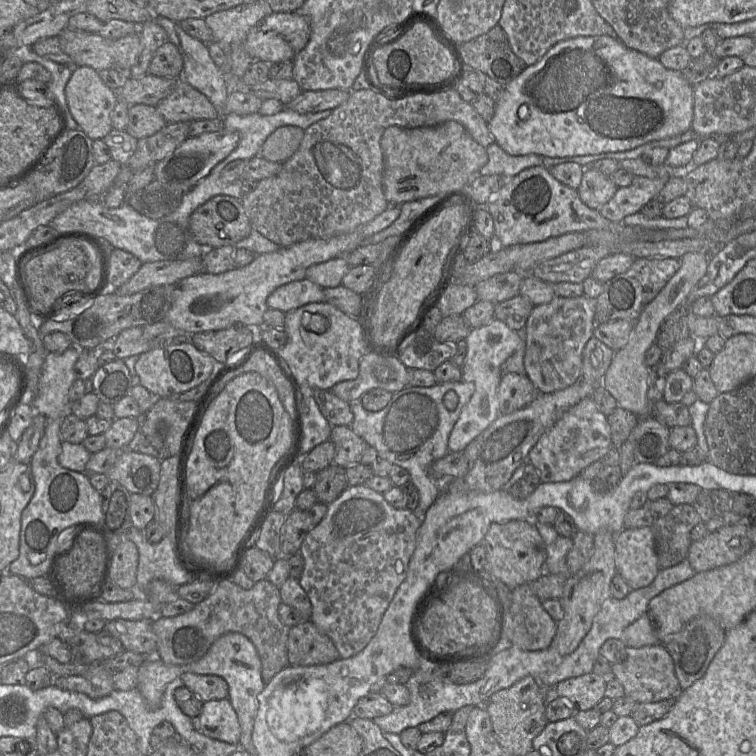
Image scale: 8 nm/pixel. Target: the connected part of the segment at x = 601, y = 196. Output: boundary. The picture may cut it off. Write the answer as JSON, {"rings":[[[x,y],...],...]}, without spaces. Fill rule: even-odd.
{"rings":[[[586,167],[577,191],[584,204],[598,210],[614,196],[617,189],[610,175],[593,167]]]}

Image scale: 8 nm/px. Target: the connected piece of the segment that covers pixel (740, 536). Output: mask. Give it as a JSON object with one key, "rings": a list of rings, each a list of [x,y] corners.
{"rings":[[[744,520],[710,532],[699,541],[692,541],[687,559],[694,571],[705,572],[738,561],[753,546],[748,529],[749,524]]]}

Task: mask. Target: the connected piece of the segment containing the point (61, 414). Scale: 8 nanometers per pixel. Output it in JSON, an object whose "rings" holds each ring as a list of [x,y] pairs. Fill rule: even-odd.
{"rings":[[[71,346],[63,353],[47,352],[33,398],[28,398],[36,414],[47,419],[62,419],[71,413],[69,390],[75,381],[74,365],[80,349]]]}

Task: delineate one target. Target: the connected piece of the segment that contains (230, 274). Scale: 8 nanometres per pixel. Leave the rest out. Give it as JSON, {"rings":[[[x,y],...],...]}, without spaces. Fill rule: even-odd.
{"rings":[[[389,205],[371,221],[358,226],[350,233],[328,239],[308,239],[275,252],[259,254],[248,265],[233,268],[220,274],[201,271],[175,285],[173,303],[163,321],[189,335],[199,332],[216,331],[234,324],[259,328],[264,325],[263,315],[268,309],[267,298],[278,287],[305,279],[306,270],[312,265],[336,257],[345,257],[361,246],[372,235],[389,227],[400,215],[400,205]]]}

